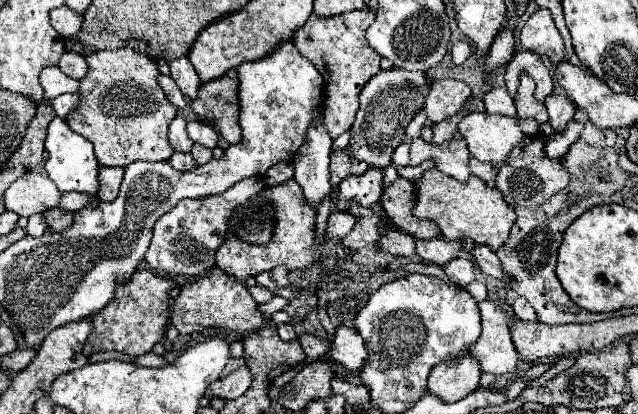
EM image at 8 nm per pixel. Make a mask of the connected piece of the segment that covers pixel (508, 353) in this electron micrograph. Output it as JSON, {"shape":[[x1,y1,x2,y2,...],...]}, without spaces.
{"shape":[[481,301,481,325,483,331,479,341,471,347,471,355,479,361,483,373,505,375,515,371,519,365,519,355,511,341,509,319,505,311,495,301]]}

